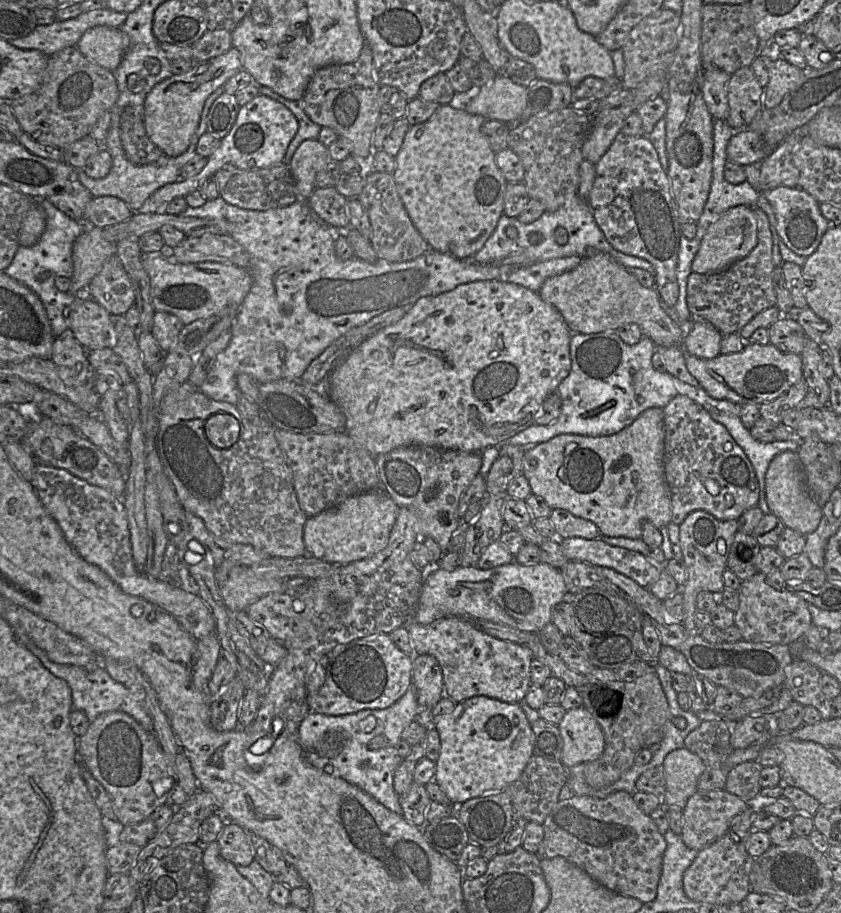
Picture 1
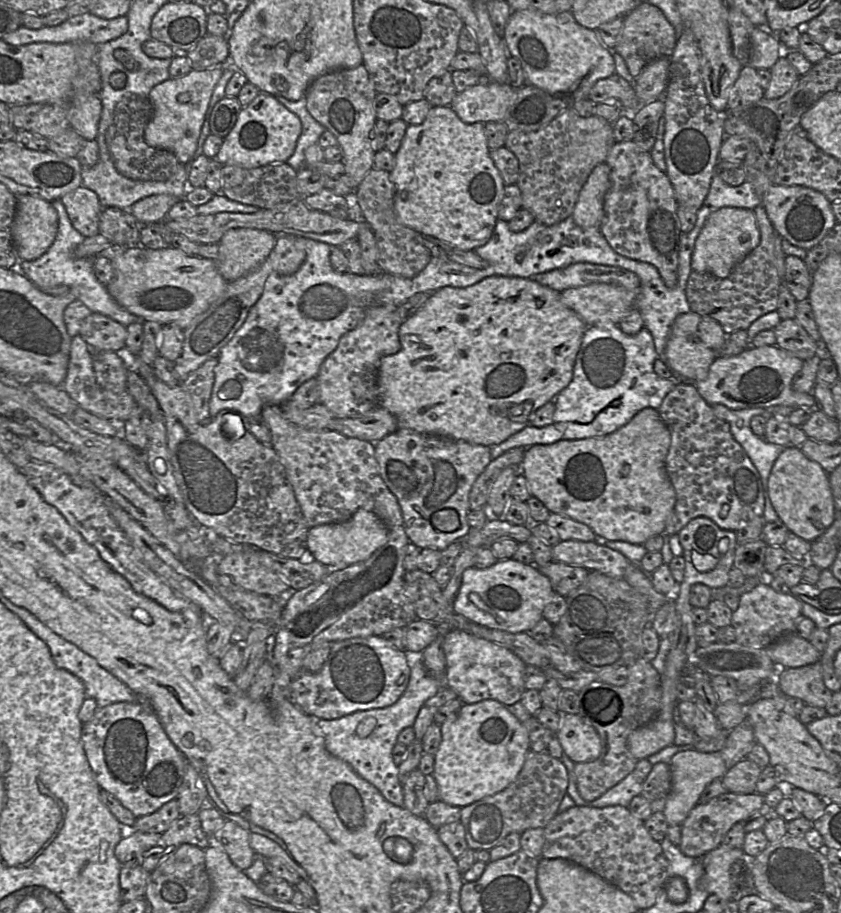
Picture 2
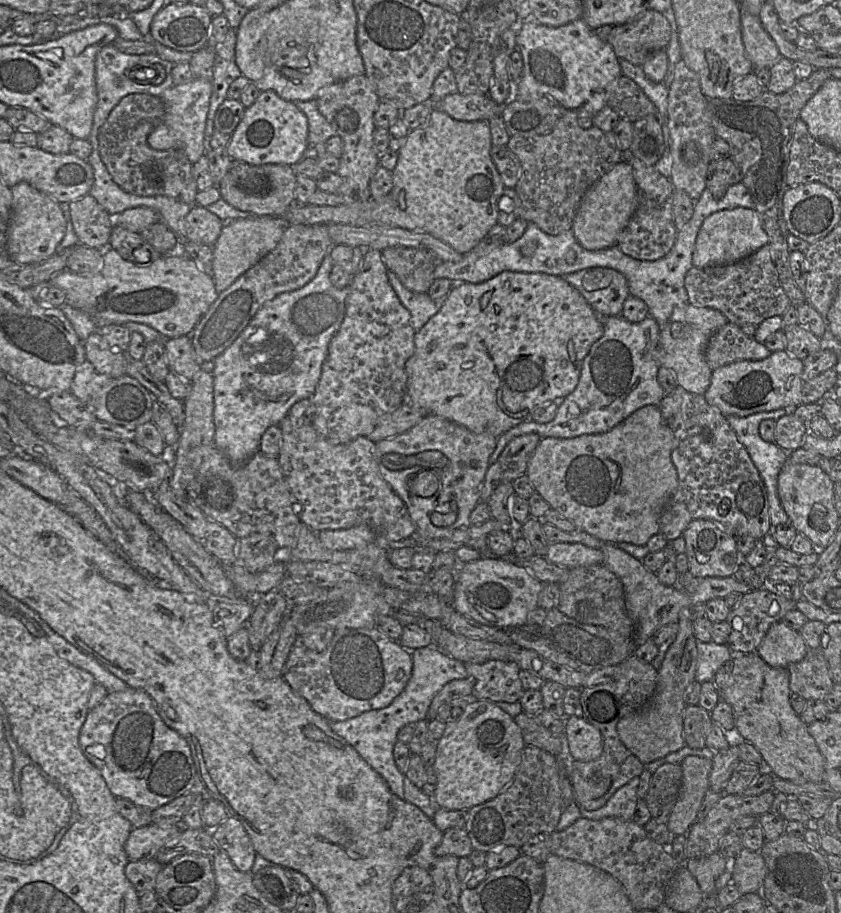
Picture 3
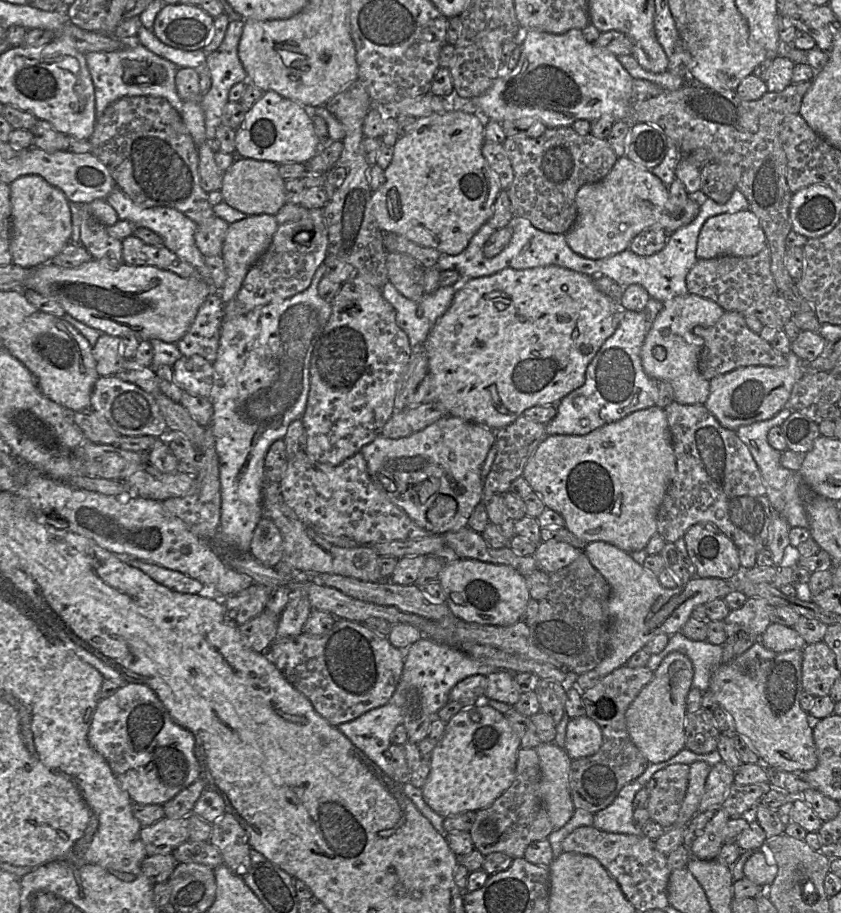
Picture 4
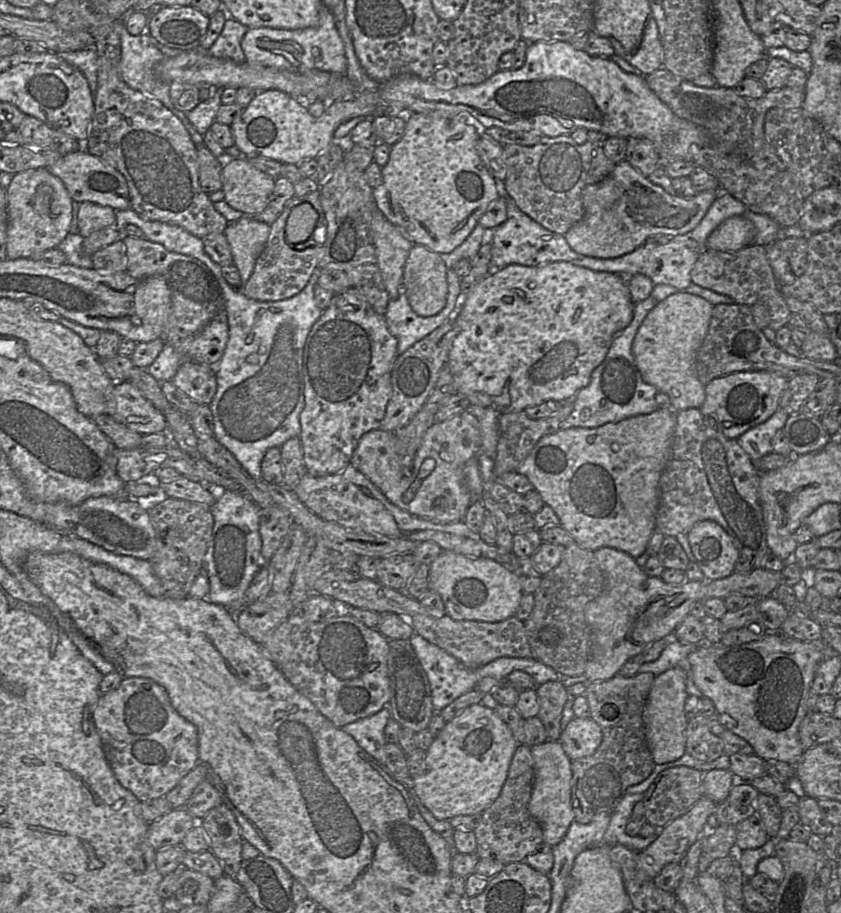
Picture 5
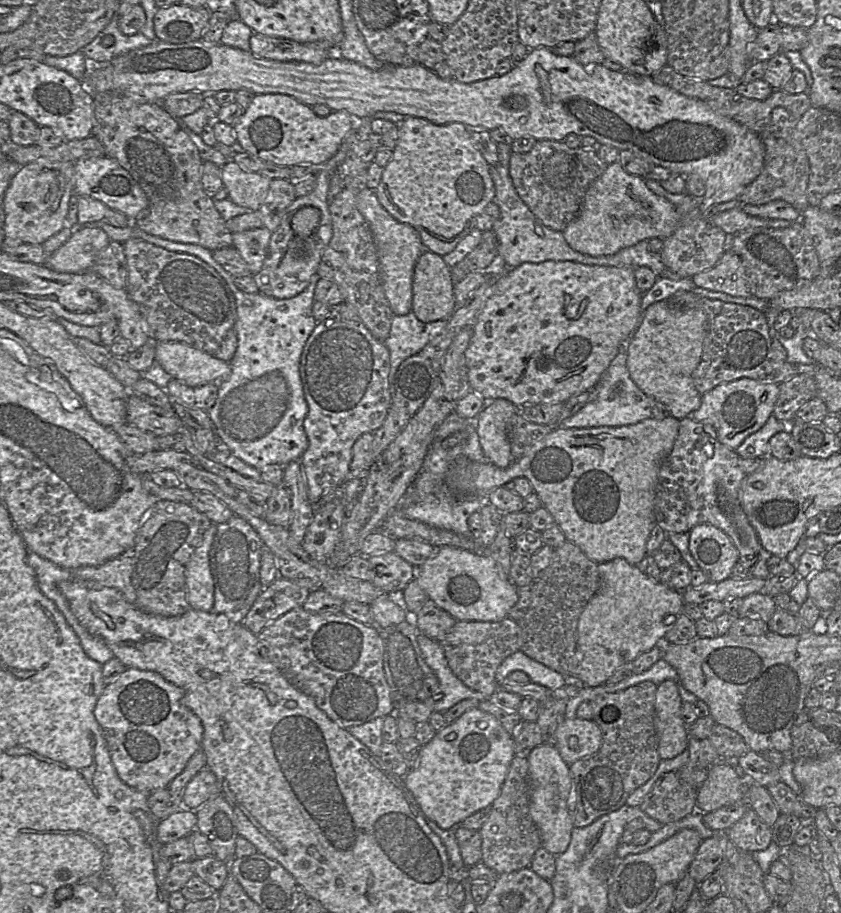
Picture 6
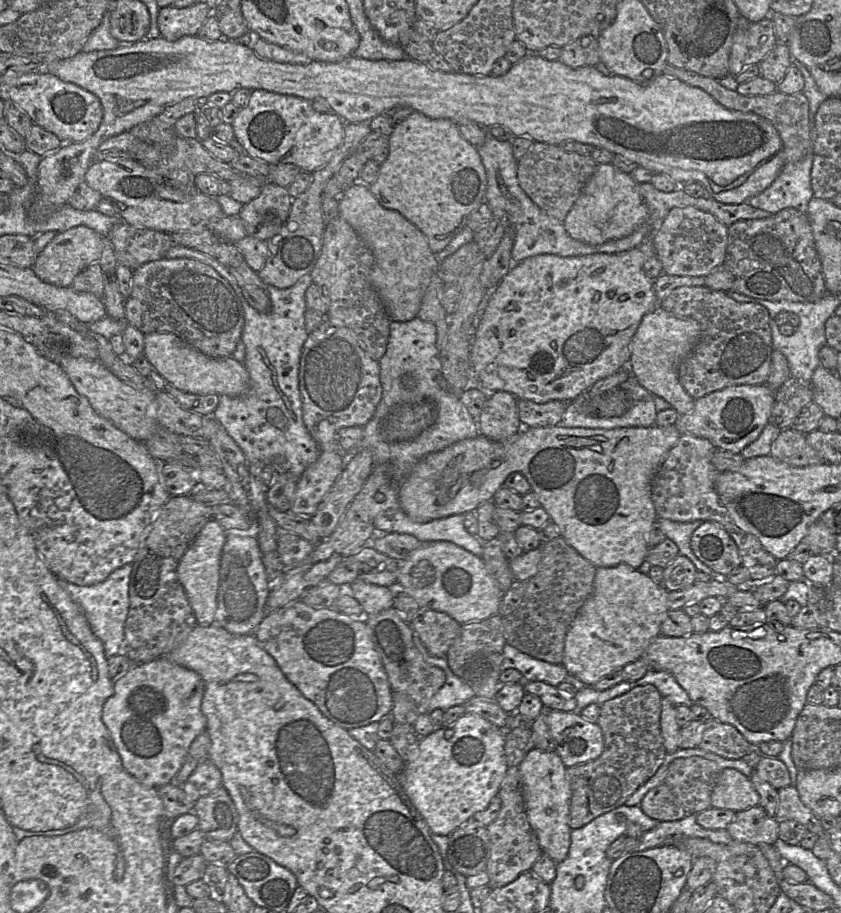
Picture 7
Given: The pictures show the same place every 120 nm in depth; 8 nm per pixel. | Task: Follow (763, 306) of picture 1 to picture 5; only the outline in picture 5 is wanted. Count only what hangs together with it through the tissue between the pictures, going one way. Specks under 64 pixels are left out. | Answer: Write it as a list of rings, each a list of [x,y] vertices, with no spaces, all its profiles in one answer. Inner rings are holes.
[[[752,243],[738,251],[706,250],[695,262],[690,275],[694,284],[728,296],[736,304],[750,307],[756,303],[766,305],[769,312],[768,327],[775,332],[788,324],[791,312],[780,292],[764,246]]]

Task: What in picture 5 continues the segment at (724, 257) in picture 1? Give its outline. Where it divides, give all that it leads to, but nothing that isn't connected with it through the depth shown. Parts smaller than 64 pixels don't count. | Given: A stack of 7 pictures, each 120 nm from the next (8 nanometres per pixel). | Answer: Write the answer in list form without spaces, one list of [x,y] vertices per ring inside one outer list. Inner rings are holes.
[[[732,216],[724,220],[707,238],[708,250],[738,251],[752,243],[756,229],[744,216]]]

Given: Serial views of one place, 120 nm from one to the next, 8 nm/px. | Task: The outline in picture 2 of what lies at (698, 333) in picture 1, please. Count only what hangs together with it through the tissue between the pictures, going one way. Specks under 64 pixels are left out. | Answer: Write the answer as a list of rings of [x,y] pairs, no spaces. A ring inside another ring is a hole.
[[[692,311],[680,314],[672,324],[666,343],[666,364],[672,372],[677,373],[687,382],[695,384],[708,377],[709,368],[719,357],[725,341],[726,334],[714,319]]]

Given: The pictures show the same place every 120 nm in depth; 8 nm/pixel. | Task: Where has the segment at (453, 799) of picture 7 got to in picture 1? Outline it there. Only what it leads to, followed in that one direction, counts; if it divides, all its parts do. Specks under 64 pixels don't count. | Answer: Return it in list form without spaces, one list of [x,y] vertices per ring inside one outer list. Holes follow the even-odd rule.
[[[475,696],[457,703],[451,713],[433,718],[431,727],[437,730],[440,738],[434,781],[452,805],[461,805],[472,798],[500,792],[520,777],[533,755],[531,724],[518,703]]]

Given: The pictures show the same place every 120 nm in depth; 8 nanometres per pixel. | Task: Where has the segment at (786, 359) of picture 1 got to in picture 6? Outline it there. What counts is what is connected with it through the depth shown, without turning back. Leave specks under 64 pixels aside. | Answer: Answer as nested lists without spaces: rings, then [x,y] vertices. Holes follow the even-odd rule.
[[[747,377],[724,382],[703,394],[700,407],[689,416],[697,422],[711,424],[718,440],[736,450],[745,438],[758,431],[773,414],[779,390],[778,383]]]

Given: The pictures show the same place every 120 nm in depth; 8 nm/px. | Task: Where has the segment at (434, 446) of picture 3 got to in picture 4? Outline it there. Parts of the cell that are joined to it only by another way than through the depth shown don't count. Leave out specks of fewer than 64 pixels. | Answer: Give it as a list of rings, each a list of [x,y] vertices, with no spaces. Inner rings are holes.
[[[447,415],[409,436],[387,438],[379,435],[359,452],[367,463],[371,480],[384,496],[403,509],[421,528],[433,534],[444,534],[468,527],[469,517],[476,505],[483,502],[484,481],[481,469],[495,441],[495,431]],[[431,477],[440,480],[439,489],[425,501],[421,501],[416,485]],[[445,494],[456,500],[457,512],[449,522],[434,525],[428,520],[426,513],[434,501]]]

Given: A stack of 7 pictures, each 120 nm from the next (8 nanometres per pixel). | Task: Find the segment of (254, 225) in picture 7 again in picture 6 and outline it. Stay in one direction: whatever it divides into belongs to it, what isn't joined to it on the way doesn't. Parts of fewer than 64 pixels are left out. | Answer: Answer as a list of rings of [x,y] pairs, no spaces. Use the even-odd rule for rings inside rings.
[[[272,179],[267,195],[257,210],[262,227],[274,231],[281,222],[285,209],[295,200],[294,182]]]

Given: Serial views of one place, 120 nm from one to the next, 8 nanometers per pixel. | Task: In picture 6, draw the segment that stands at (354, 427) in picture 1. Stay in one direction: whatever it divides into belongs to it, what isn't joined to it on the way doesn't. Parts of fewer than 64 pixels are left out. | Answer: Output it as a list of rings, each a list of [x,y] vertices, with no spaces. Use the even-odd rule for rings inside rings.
[[[552,260],[507,268],[495,278],[464,353],[471,390],[484,400],[503,398],[523,407],[565,403],[594,388],[641,322],[644,293],[636,285],[635,268]]]

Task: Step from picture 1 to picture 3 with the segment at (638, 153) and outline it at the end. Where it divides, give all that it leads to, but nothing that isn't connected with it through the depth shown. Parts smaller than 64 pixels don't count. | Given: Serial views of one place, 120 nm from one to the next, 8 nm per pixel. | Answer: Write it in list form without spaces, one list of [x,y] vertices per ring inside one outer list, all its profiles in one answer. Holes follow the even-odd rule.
[[[625,153],[625,160],[633,169],[637,192],[637,208],[627,226],[618,236],[616,245],[626,255],[638,260],[654,261],[664,257],[675,244],[678,230],[673,219],[674,187],[669,178],[660,174],[654,166]]]

